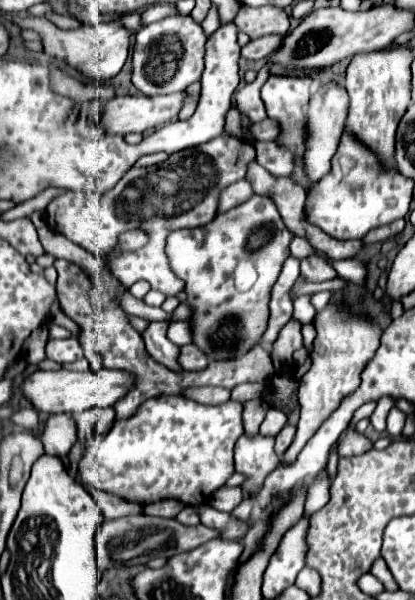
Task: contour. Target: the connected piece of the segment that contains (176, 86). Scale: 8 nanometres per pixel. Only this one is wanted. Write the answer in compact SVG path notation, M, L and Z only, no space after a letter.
M170 16L144 26L136 34L132 52L132 84L144 96L174 94L198 82L204 70L206 34L190 16Z

